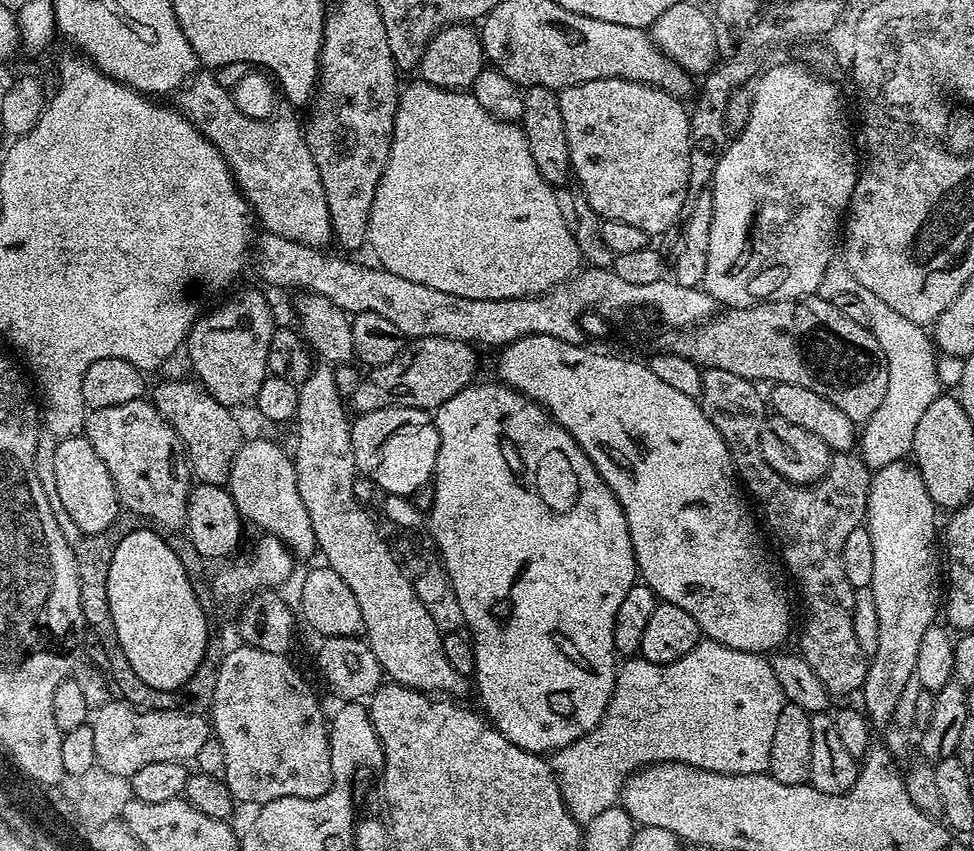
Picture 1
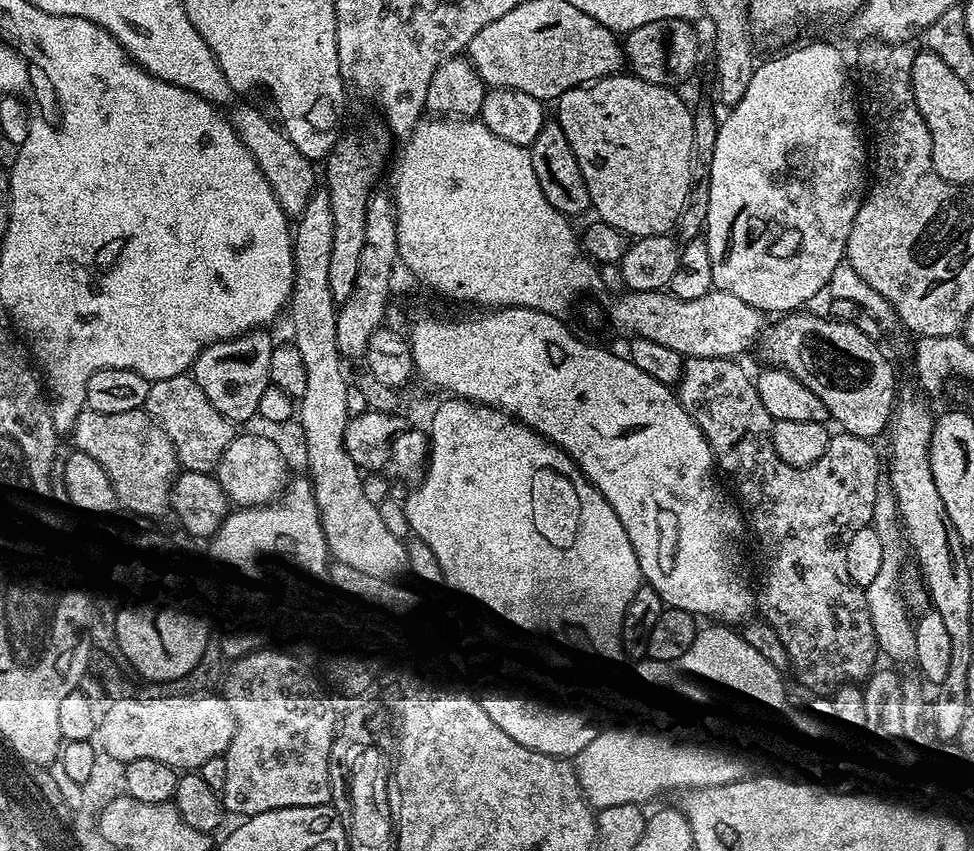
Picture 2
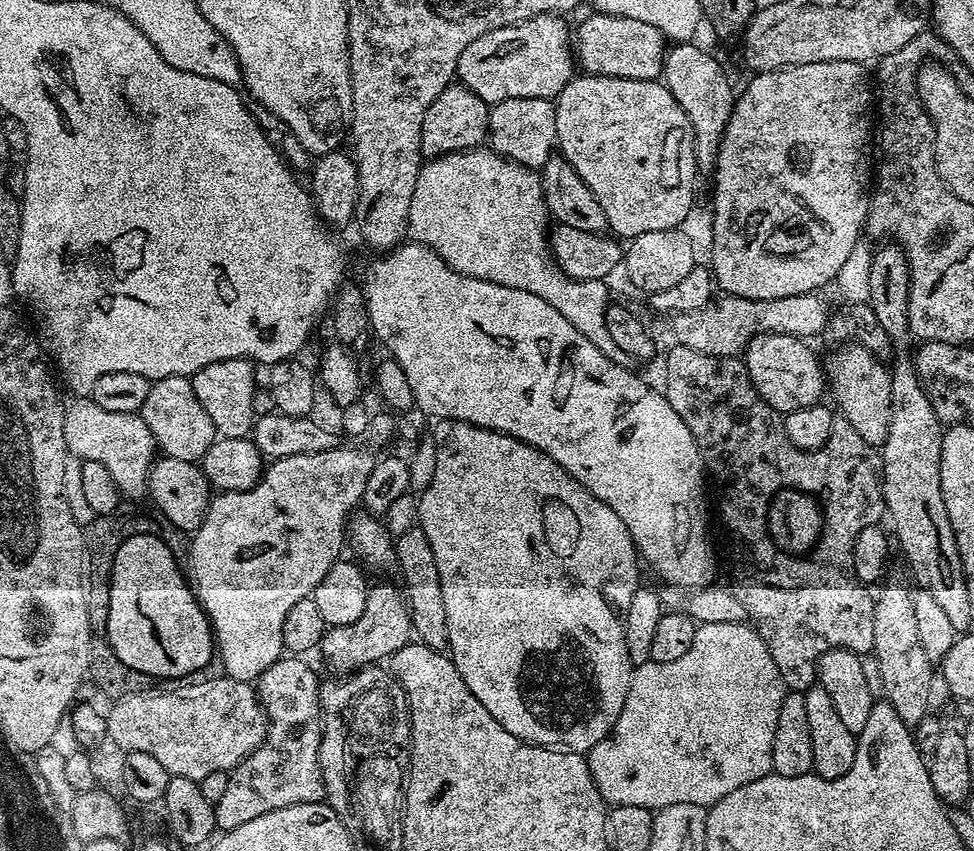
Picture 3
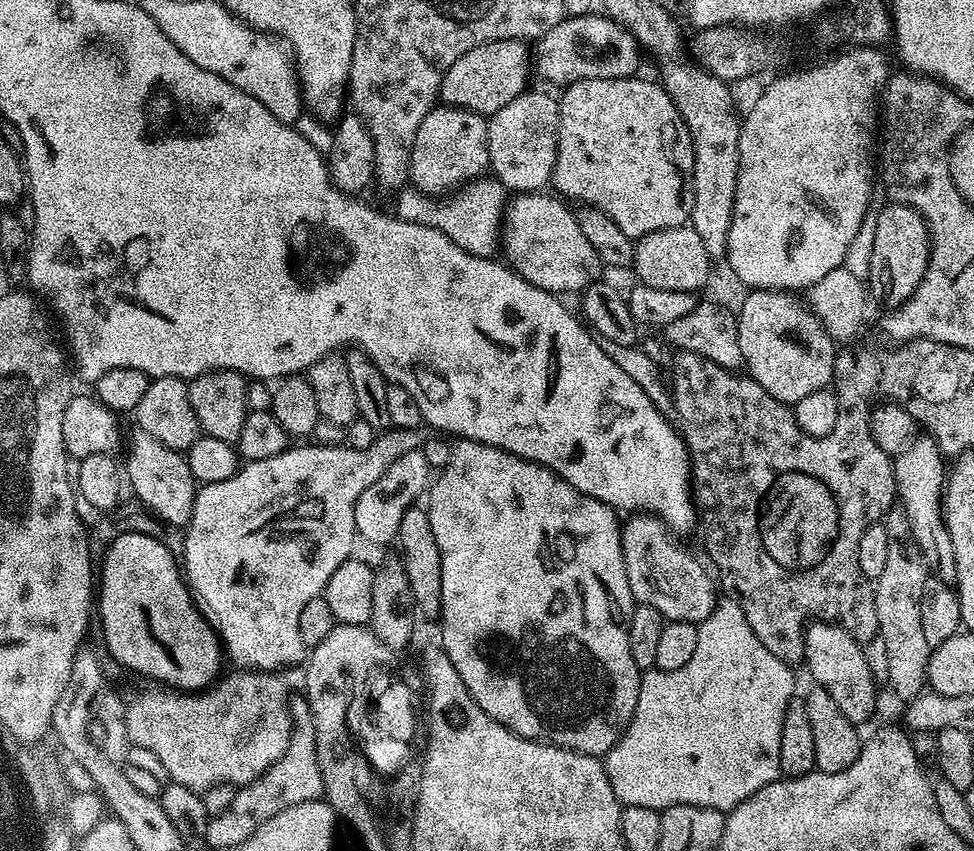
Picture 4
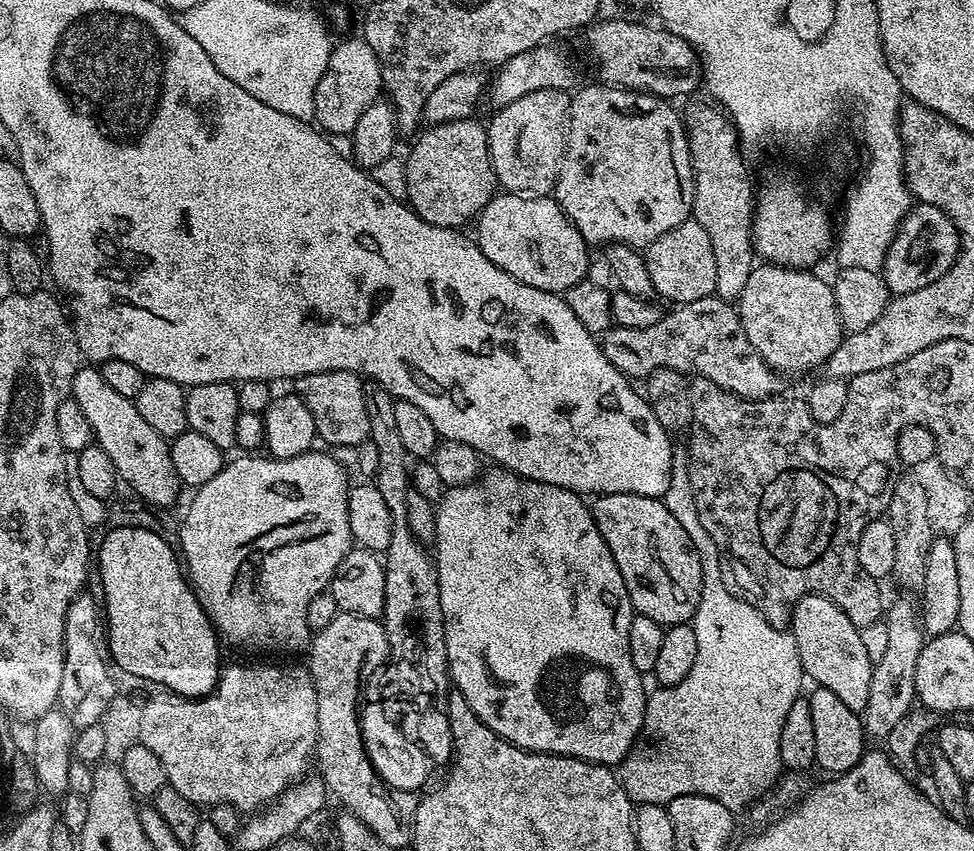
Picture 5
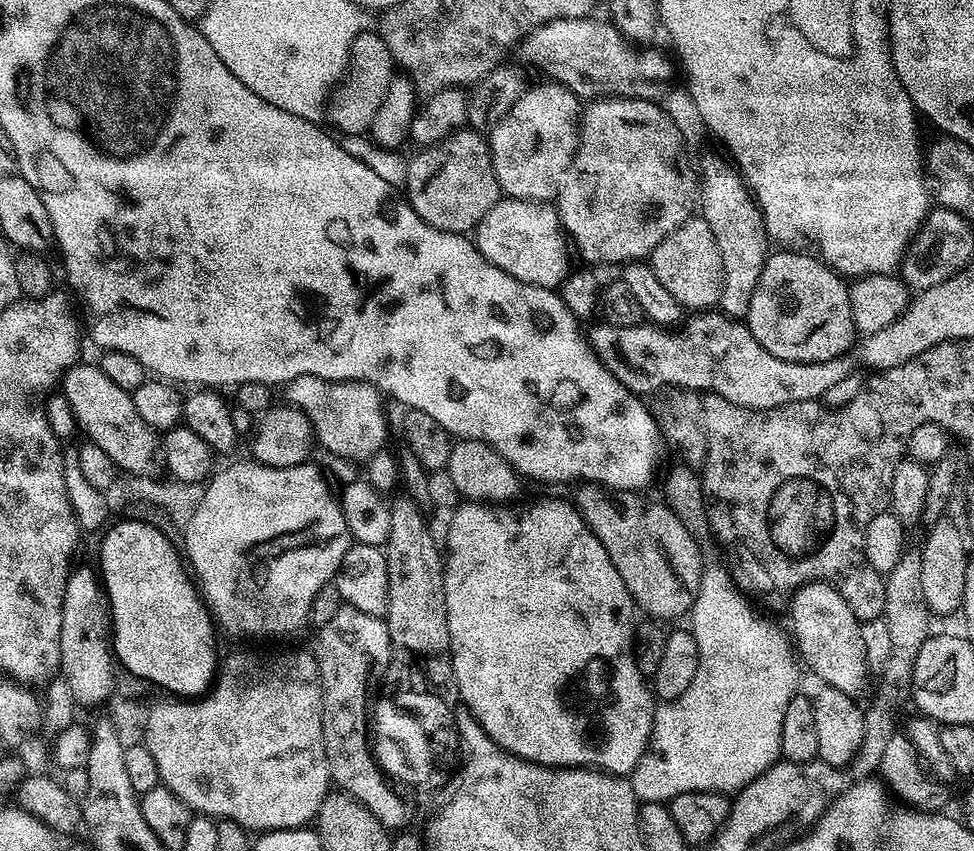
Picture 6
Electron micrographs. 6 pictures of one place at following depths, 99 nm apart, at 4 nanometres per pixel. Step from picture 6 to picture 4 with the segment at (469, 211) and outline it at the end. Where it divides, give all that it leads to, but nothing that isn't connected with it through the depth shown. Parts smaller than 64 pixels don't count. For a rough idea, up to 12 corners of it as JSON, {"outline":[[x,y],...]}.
{"outline":[[431,108],[411,187],[443,198],[489,171],[488,121]]}

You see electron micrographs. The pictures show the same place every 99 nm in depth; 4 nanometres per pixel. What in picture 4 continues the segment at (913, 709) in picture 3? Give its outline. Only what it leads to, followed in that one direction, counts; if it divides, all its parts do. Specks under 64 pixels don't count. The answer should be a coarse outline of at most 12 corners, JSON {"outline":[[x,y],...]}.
{"outline":[[903,508],[883,521],[886,567],[874,581],[878,640],[904,702],[925,691],[930,578]]}

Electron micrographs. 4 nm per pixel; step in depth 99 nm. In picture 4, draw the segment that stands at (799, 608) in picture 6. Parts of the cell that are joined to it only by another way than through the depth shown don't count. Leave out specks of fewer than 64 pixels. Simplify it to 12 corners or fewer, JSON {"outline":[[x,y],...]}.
{"outline":[[836,624],[804,630],[815,683],[857,726],[876,712],[861,641]]}

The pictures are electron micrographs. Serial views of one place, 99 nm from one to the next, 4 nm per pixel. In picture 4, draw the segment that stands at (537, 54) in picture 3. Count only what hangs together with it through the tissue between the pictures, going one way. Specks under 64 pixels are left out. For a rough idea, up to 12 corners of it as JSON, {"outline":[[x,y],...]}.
{"outline":[[530,48],[466,50],[439,99],[485,118],[529,87]]}

